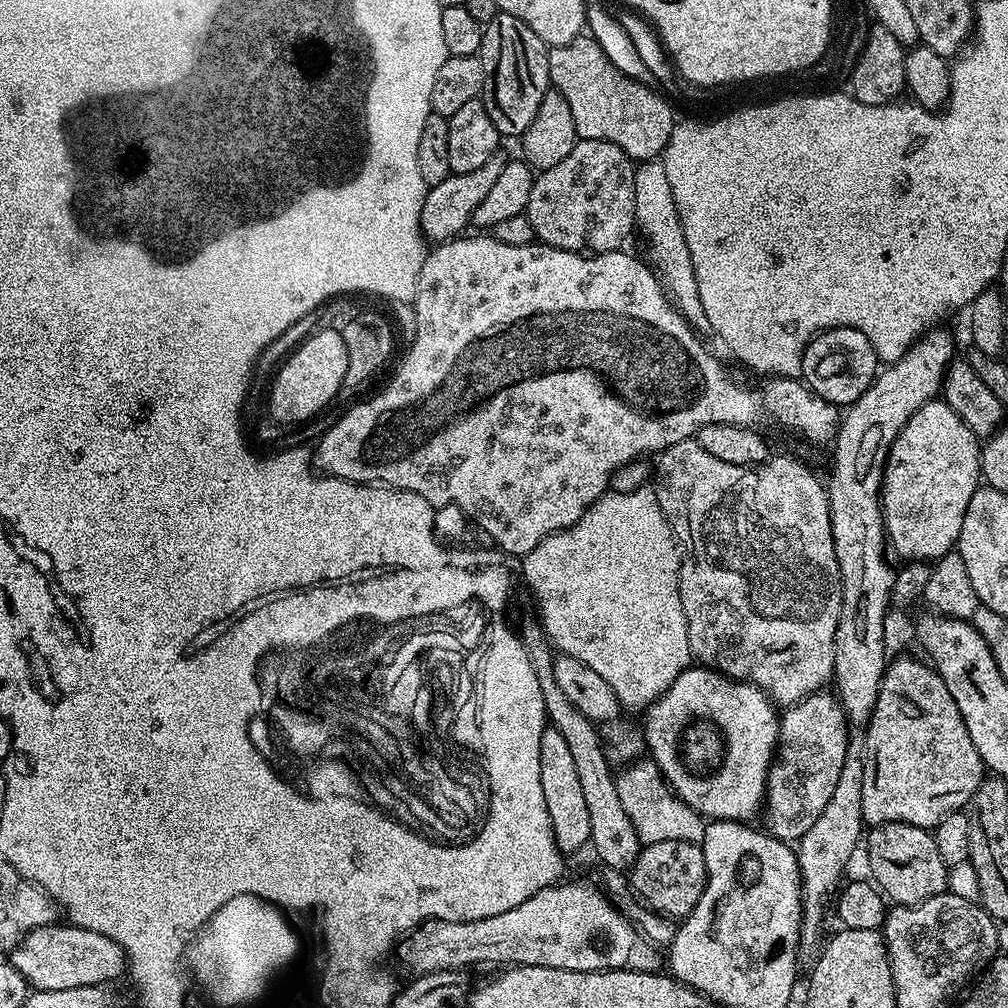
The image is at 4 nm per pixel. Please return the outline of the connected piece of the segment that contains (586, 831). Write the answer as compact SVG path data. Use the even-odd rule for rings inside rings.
M546 726L542 730L542 742L538 742L538 775L542 777L542 798L546 798L546 814L550 814L554 842L561 853L578 851L591 838L589 808L585 803L577 766L573 763L568 743L553 726Z

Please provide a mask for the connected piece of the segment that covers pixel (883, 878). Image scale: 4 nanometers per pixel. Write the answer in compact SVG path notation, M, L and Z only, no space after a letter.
M906 822L878 824L867 833L866 844L867 840L871 879L893 905L921 904L926 898L948 891L949 867L938 855L938 846L934 846L929 829Z

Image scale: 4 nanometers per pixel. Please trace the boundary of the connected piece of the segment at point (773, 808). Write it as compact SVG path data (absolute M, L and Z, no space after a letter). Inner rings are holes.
M821 690L815 692L812 696L807 696L805 700L800 700L797 704L785 707L780 716L780 739L776 742L776 751L772 757L772 765L768 767L768 786L766 789L766 812L768 808L768 817L765 818L763 827L769 836L777 836L778 839L785 842L799 842L802 834L806 834L806 830L810 830L810 826L814 826L814 822L818 822L818 817L822 815L822 809L826 807L826 802L830 802L830 797L834 795L834 786L838 786L838 774L842 774L842 762L846 758L846 750L848 749L848 719L844 716L844 711L840 709L840 701L835 695L829 694L827 691Z

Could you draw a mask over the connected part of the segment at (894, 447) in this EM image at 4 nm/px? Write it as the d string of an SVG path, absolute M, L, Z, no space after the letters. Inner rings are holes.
M940 398L931 400L929 404L921 406L912 415L910 422L906 422L906 426L902 426L898 438L894 438L894 442L888 447L888 459L884 462L884 480L880 484L880 507L884 510L884 535L891 551L893 548L901 556L901 561L923 560L925 562L935 562L957 547L959 532L962 530L963 515L966 514L966 508L976 488L982 484L982 477L980 475L981 447L981 441L970 430L970 426L966 426L966 422L962 422L962 418L958 418L958 414L954 414L954 410L950 410L950 406Z

